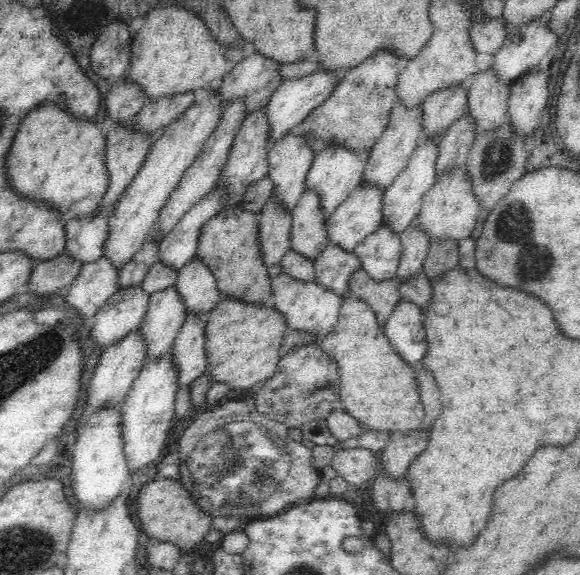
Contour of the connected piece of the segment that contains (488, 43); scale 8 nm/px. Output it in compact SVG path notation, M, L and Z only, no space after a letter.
M481 17L469 28L471 41L480 56L495 54L503 46L508 34L508 27L503 17Z

